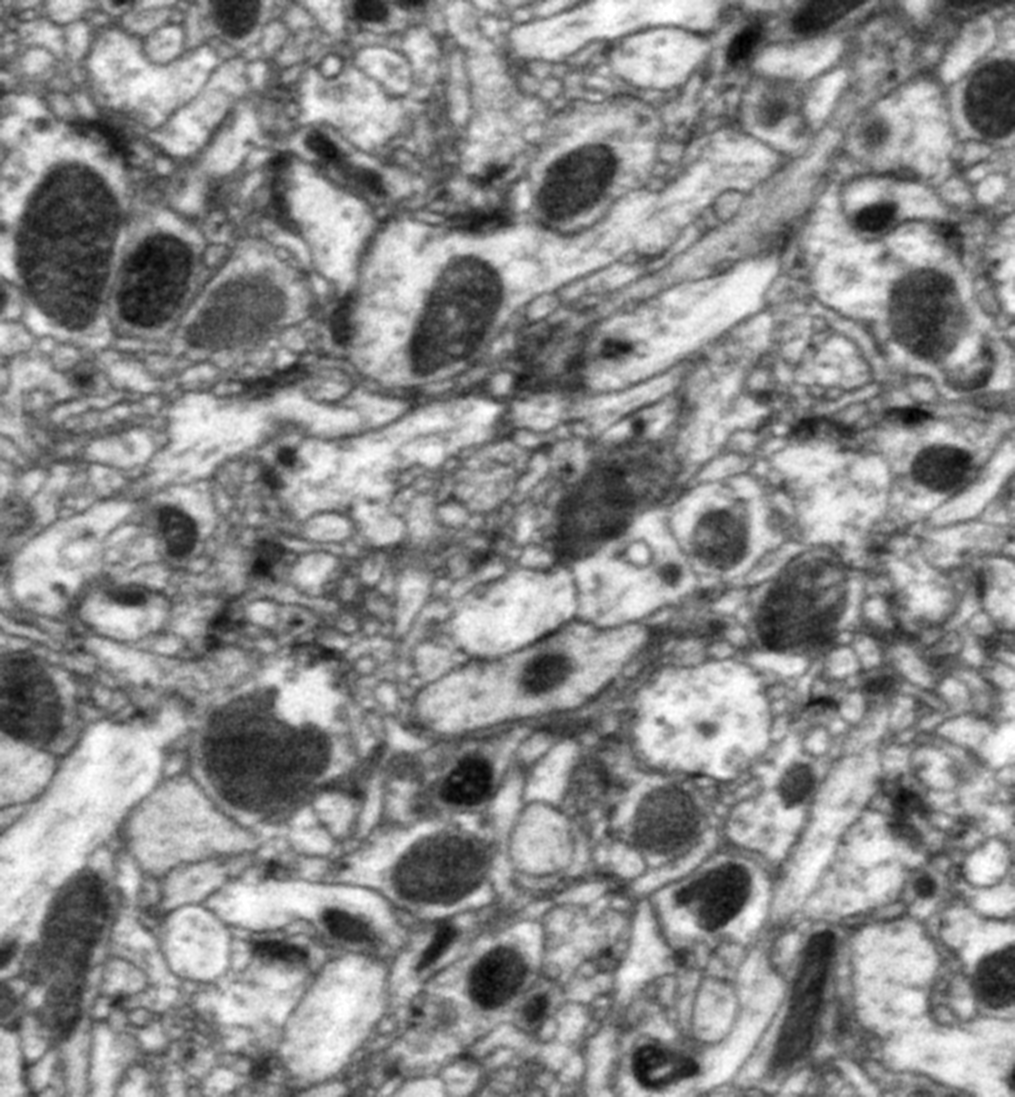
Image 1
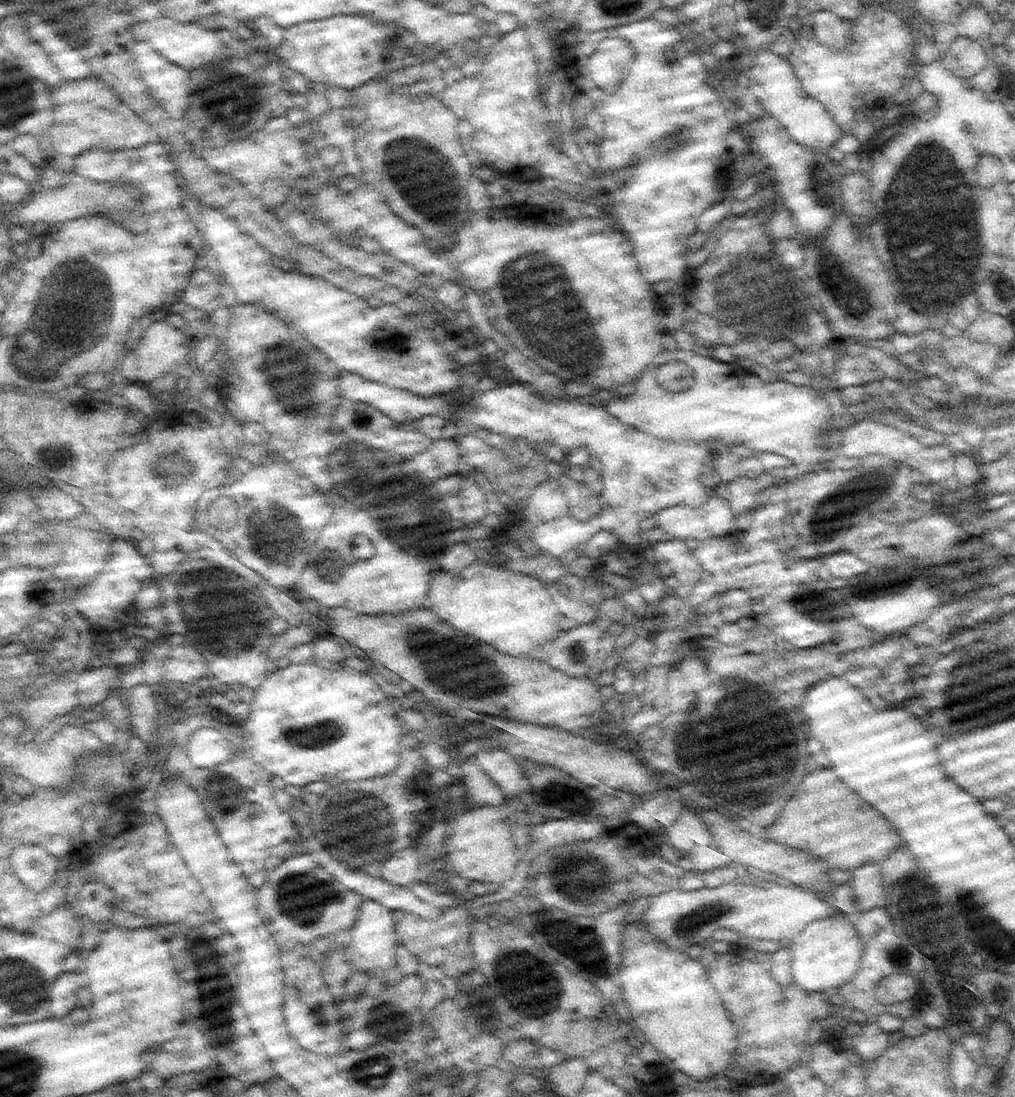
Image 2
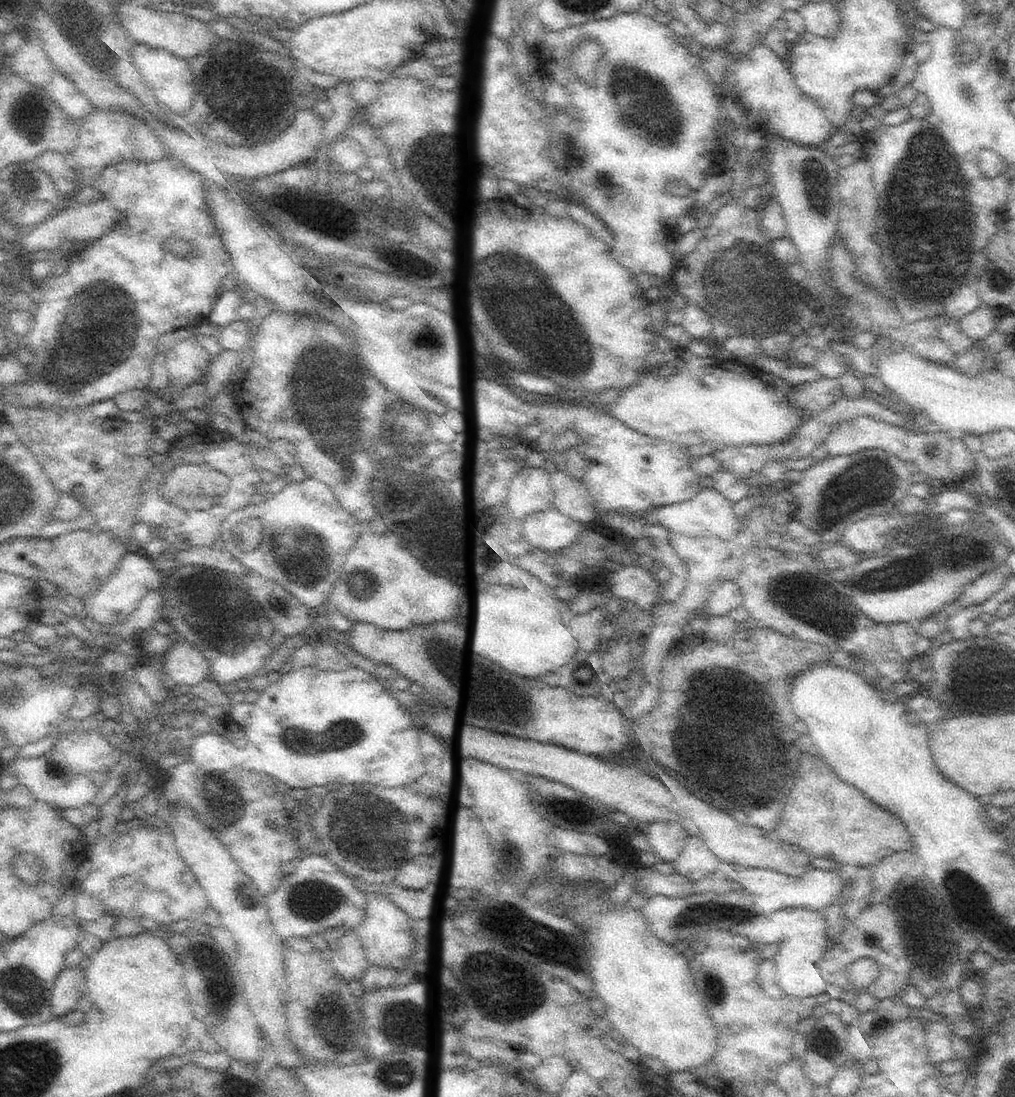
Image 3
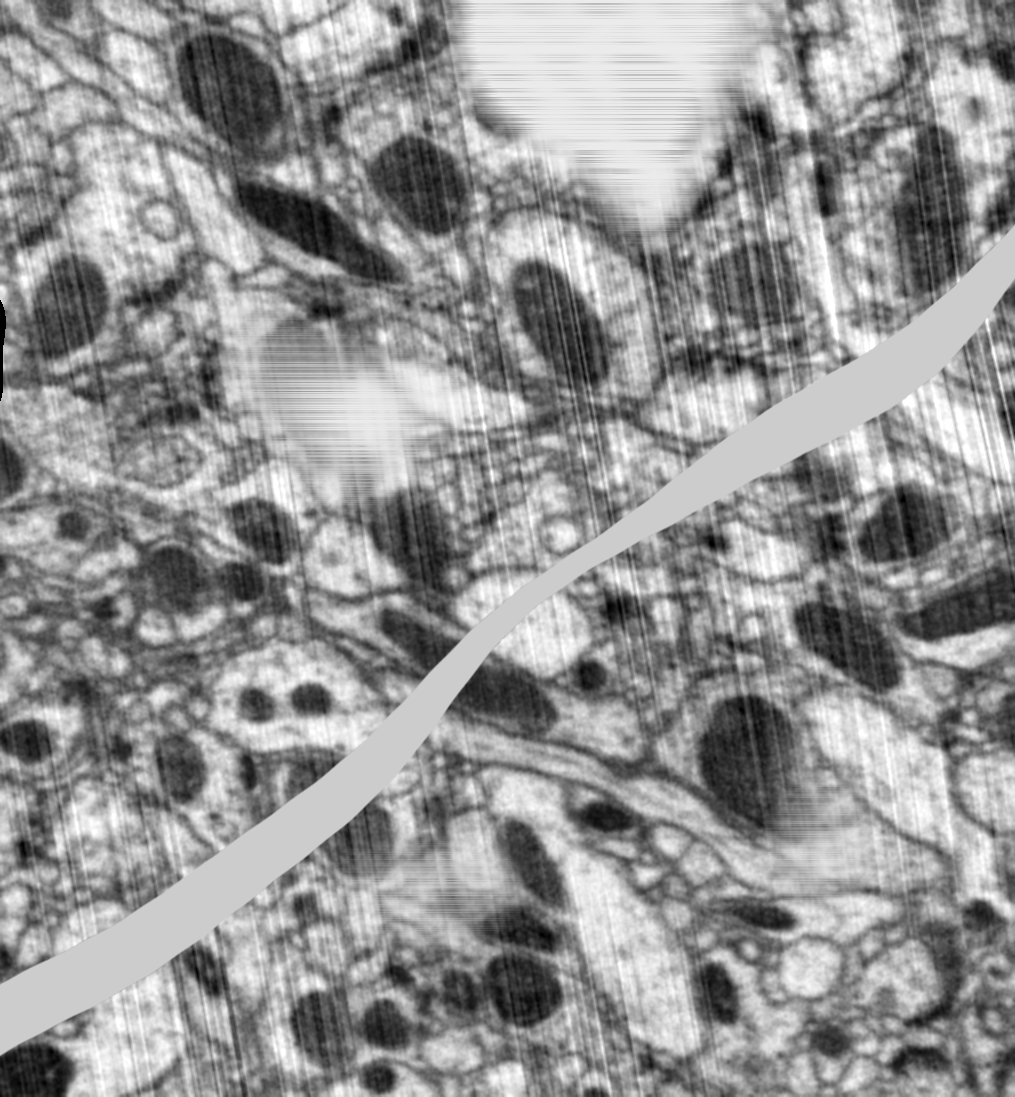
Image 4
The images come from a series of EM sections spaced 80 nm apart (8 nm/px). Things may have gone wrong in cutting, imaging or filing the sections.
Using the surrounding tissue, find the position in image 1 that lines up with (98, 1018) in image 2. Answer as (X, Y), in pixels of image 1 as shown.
(928, 1011)

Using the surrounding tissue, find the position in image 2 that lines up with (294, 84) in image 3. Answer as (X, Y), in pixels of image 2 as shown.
(274, 88)

